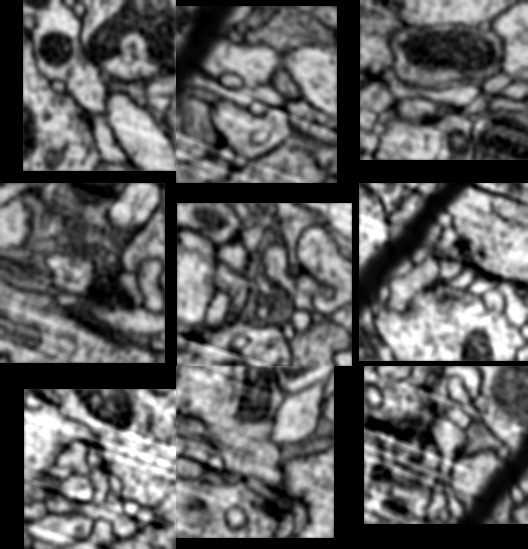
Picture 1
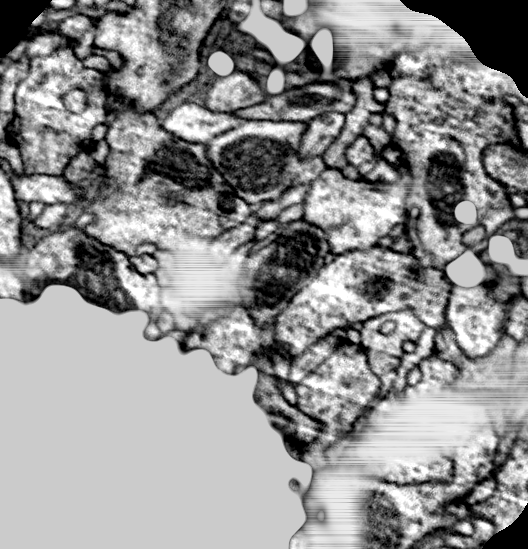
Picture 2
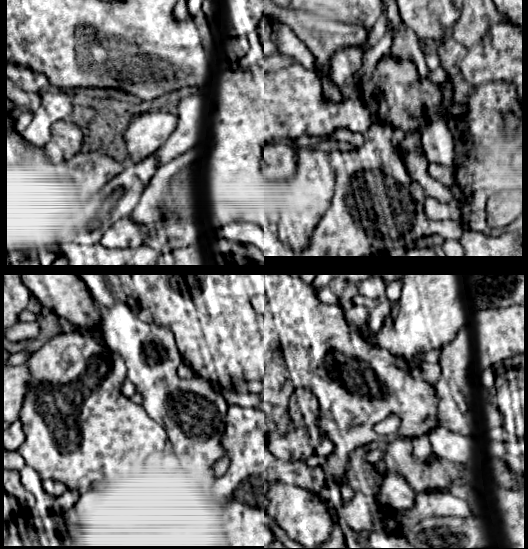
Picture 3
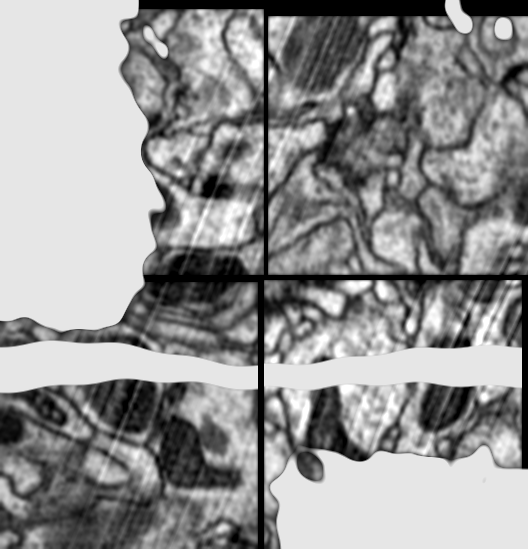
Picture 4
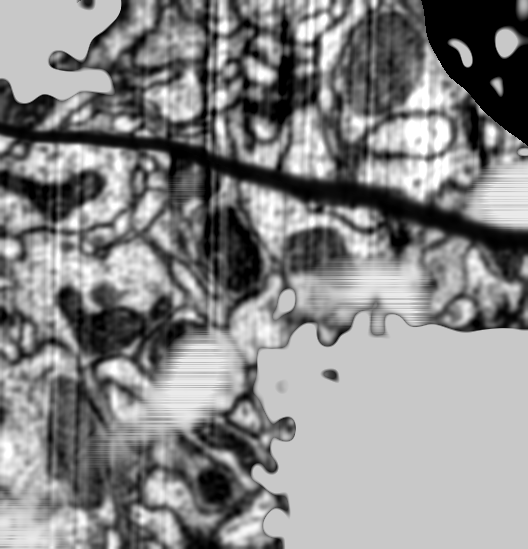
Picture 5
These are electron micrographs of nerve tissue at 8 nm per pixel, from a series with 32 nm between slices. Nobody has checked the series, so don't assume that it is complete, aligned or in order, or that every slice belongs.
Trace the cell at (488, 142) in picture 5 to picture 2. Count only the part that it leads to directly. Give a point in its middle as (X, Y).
(484, 489)

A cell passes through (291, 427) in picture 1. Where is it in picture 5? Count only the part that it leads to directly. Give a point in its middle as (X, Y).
(128, 374)

